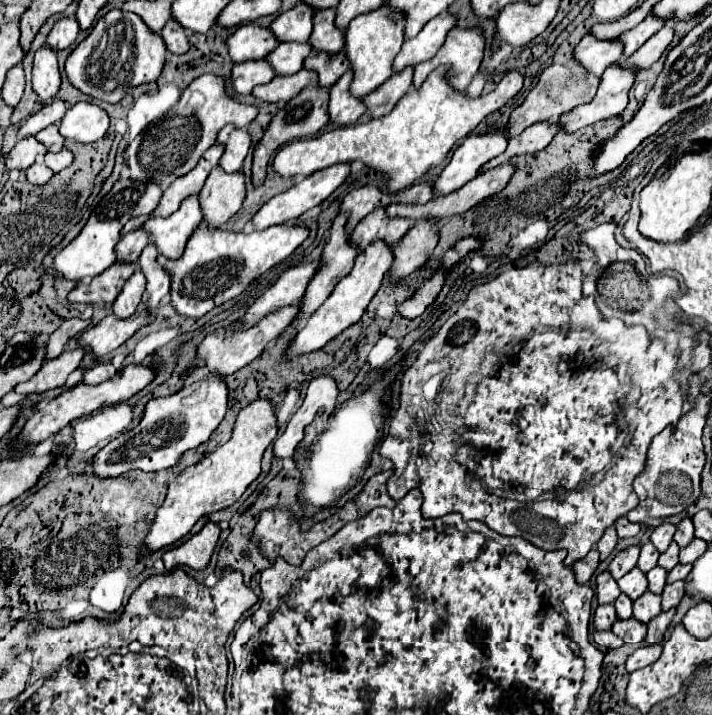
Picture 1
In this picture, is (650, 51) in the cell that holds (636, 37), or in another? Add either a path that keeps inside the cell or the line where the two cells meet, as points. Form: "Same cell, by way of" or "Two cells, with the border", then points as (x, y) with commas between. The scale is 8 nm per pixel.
Two cells, with the border (624, 57), (631, 57), (651, 36), (654, 36), (661, 28), (664, 28), (666, 23), (671, 20)

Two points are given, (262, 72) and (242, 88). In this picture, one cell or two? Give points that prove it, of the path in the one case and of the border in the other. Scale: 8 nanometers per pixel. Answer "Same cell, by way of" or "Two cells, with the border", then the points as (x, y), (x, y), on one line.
Same cell, by way of (249, 74)

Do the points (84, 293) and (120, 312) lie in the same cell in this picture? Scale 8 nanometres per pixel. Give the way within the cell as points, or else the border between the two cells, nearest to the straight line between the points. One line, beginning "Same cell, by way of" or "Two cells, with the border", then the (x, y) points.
Two cells, with the border (111, 309), (113, 302), (121, 293), (121, 290), (123, 289), (125, 282), (136, 272), (136, 269), (139, 268)

